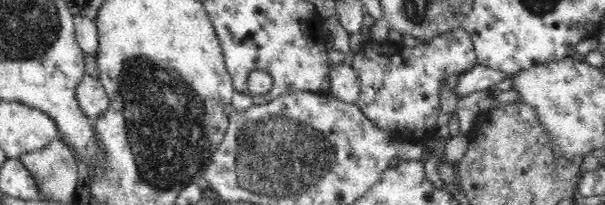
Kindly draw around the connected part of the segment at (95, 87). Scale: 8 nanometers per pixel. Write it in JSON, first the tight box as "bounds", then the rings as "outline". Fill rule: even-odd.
{"bounds":[76,74,108,124],"outline":[[[85,74],[76,88],[76,98],[84,115],[94,124],[108,109],[108,94],[97,77]]]}

